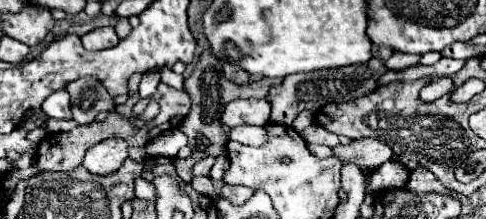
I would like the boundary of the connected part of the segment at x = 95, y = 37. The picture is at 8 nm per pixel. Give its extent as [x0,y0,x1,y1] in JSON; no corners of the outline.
[81,26,119,50]

